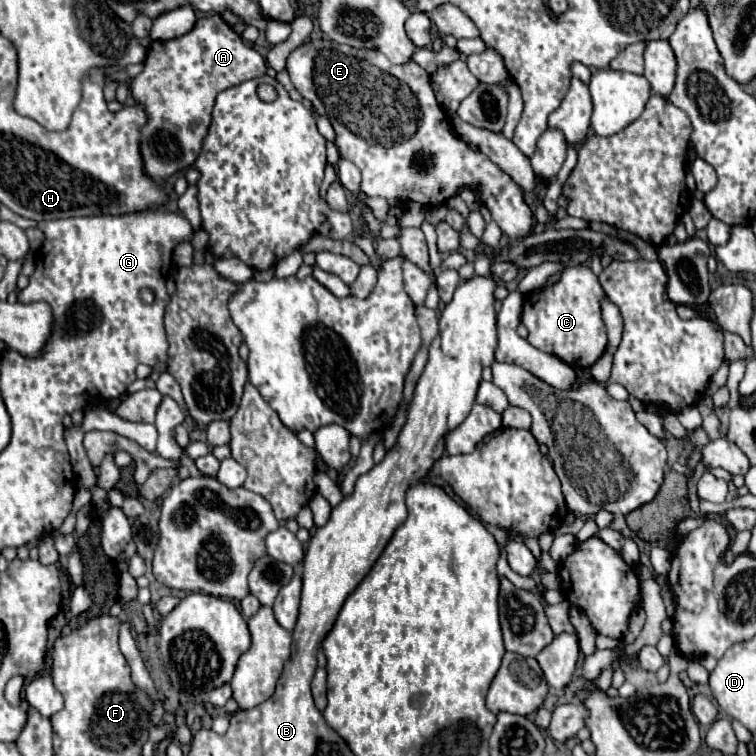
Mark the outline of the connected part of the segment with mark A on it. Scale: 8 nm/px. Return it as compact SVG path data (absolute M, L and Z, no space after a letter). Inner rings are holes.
M220 15L198 19L194 29L178 39L152 41L144 61L144 71L136 75L130 85L134 99L142 103L146 113L150 115L146 127L142 129L142 141L140 141L146 173L154 177L156 181L160 181L180 169L194 165L194 161L198 159L202 151L204 137L208 135L208 127L212 123L212 107L214 107L216 95L248 79L262 77L264 73L266 73L264 57L256 49L246 47L242 43L242 37Z

